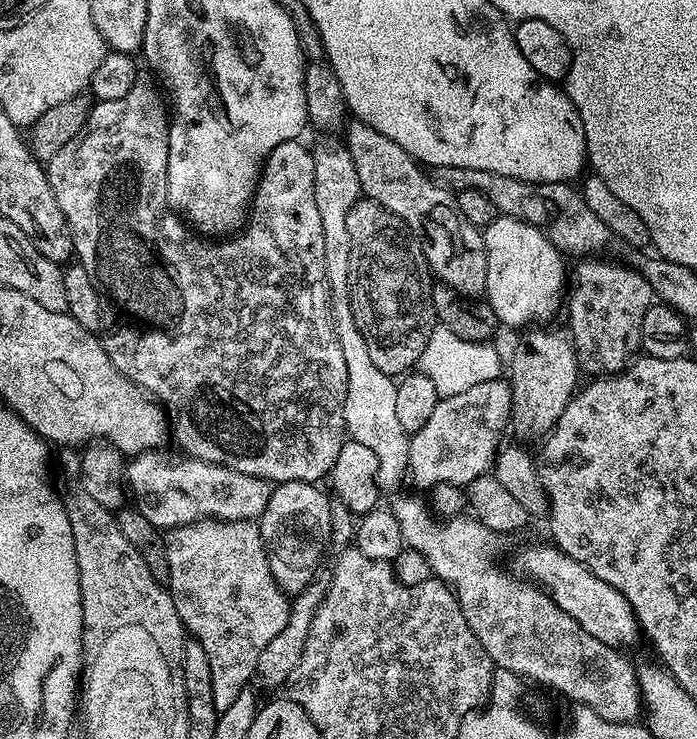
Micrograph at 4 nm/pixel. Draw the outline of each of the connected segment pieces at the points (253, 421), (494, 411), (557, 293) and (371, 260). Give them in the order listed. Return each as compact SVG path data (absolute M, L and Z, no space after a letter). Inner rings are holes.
M137 79L134 86L130 86L130 94L126 94L122 98L114 98L114 102L106 102L105 100L93 103L92 113L88 115L88 121L82 126L82 130L78 130L78 134L74 134L74 138L70 138L70 142L66 142L66 146L62 146L62 150L58 150L58 154L54 154L54 158L47 161L46 171L48 173L48 181L54 190L54 198L58 198L58 206L62 206L62 214L66 214L66 222L68 223L68 233L72 235L72 250L75 259L86 270L86 274L90 274L90 278L94 282L96 292L100 295L102 307L104 310L104 319L106 327L102 332L102 343L106 354L111 358L112 365L116 367L131 384L143 390L149 397L155 398L162 405L170 425L170 436L173 441L180 443L179 451L185 457L193 460L205 460L211 464L221 464L228 469L238 470L242 474L250 474L254 477L260 477L263 480L271 480L273 483L284 483L286 481L306 481L308 483L317 483L319 479L324 479L331 473L334 466L334 460L338 456L338 451L346 439L346 429L344 426L344 403L346 402L346 358L342 358L342 346L336 337L336 329L330 311L330 293L328 290L328 275L326 274L326 242L322 234L322 217L318 215L318 202L314 200L314 160L312 158L312 149L306 143L300 144L299 139L287 140L282 142L282 146L274 146L274 150L268 155L267 160L262 165L260 181L256 184L256 195L253 199L248 217L247 224L244 225L239 234L233 235L231 238L212 239L205 238L203 235L197 234L181 217L173 212L172 207L168 205L168 126L170 123L169 113L166 111L165 101L162 99L161 93L158 91L157 85L151 79Z
M501 378L498 380L491 380L490 382L480 382L478 386L470 386L470 390L466 390L463 394L454 394L453 396L445 396L438 402L438 406L434 406L434 414L430 414L429 421L426 426L422 426L422 430L411 433L408 441L408 476L413 480L418 487L424 490L431 490L438 486L439 483L452 483L459 486L467 486L470 482L474 482L474 478L485 475L495 465L496 454L502 447L500 435L503 434L504 428L509 427L512 418L512 386L507 379Z
M497 215L496 219L483 229L486 246L486 303L494 310L497 321L501 325L509 324L512 328L527 329L529 326L548 322L556 311L561 311L562 301L566 296L565 257L548 240L548 235L532 224L522 222L518 218Z
M361 198L348 215L348 233L350 234L350 302L354 322L366 338L370 350L370 359L382 374L400 378L409 370L415 369L420 362L426 342L437 323L432 305L434 277L424 259L424 252L416 242L416 237L404 227L404 221L390 214L373 200Z

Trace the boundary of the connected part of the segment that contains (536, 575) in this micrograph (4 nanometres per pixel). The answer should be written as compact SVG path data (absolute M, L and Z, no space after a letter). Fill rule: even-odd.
M540 544L537 548L524 548L516 556L517 566L525 572L523 575L531 583L543 588L558 607L566 610L566 614L570 614L570 618L574 618L578 626L586 630L586 634L598 638L598 642L617 650L624 650L627 649L627 644L641 639L640 624L630 602L621 592L614 590L610 582L602 582L602 578L598 578L589 568L582 566L582 562L570 558L555 546L545 544Z

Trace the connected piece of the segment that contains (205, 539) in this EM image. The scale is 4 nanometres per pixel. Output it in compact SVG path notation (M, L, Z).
M202 520L191 525L196 535L196 632L194 638L210 658L210 682L217 713L226 710L238 699L256 674L258 654L266 650L275 636L286 626L289 597L270 574L259 523L251 520Z

